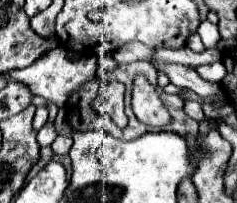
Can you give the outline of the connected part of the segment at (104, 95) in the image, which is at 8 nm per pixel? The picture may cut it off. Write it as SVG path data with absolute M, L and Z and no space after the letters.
M109 81L101 87L97 99L93 101L93 109L99 115L109 117L117 127L127 127L127 115L123 111L123 93L125 85L119 81Z

